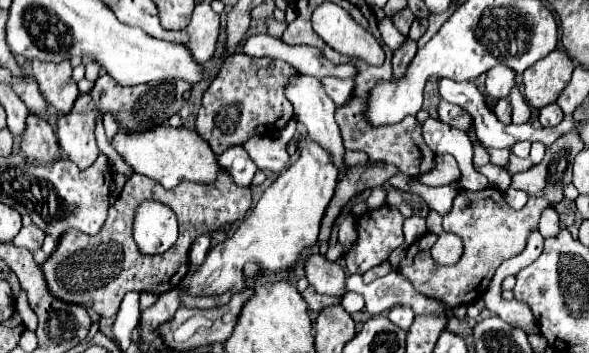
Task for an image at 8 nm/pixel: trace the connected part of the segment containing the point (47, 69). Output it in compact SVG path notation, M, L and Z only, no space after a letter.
M33 59L31 75L39 83L39 91L49 105L53 105L59 113L71 111L75 99L79 97L79 89L71 77L69 61L45 63L45 61Z

